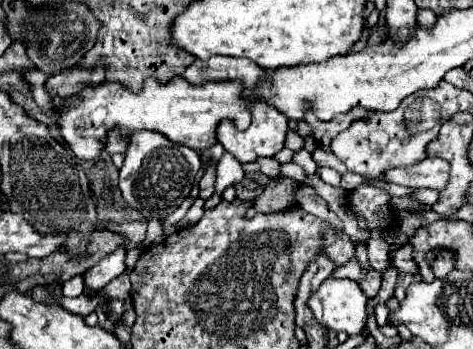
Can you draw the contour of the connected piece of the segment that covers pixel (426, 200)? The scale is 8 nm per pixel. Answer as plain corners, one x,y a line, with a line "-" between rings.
415,189
412,197
423,204
433,206
439,200
439,192
432,189

